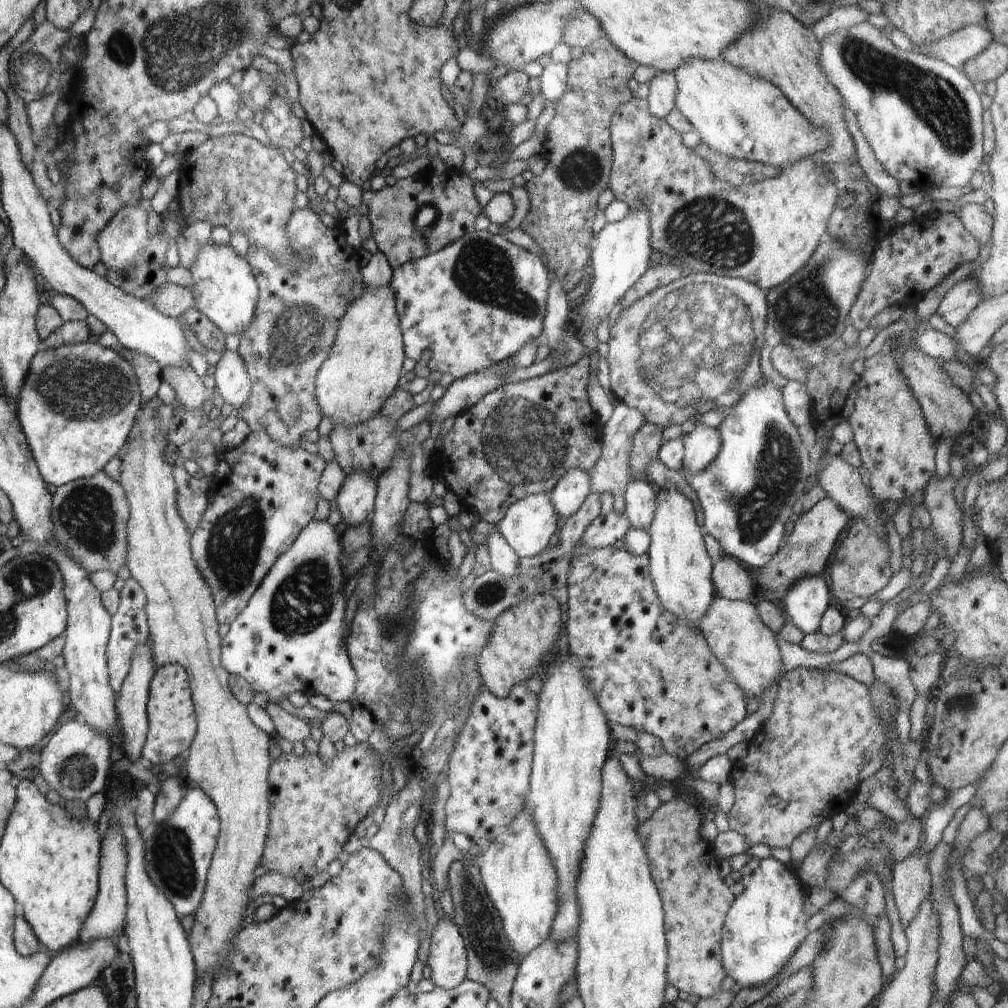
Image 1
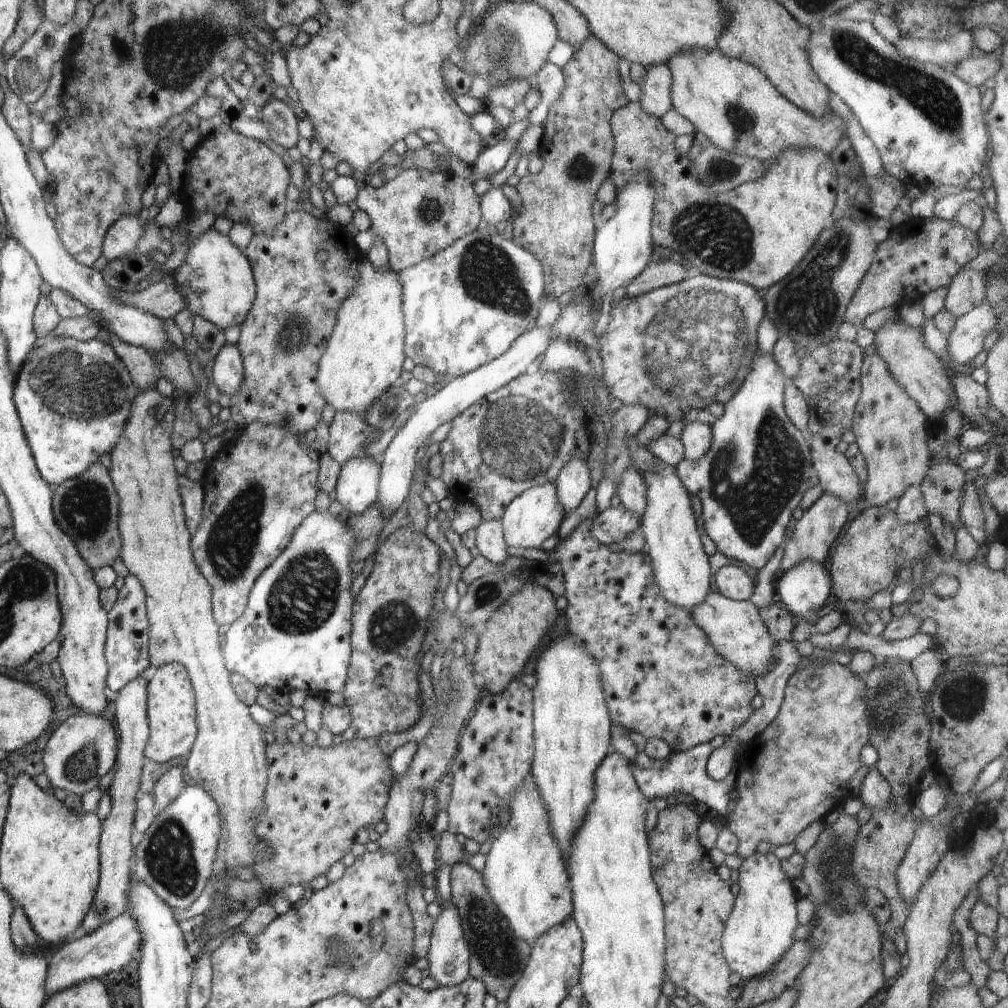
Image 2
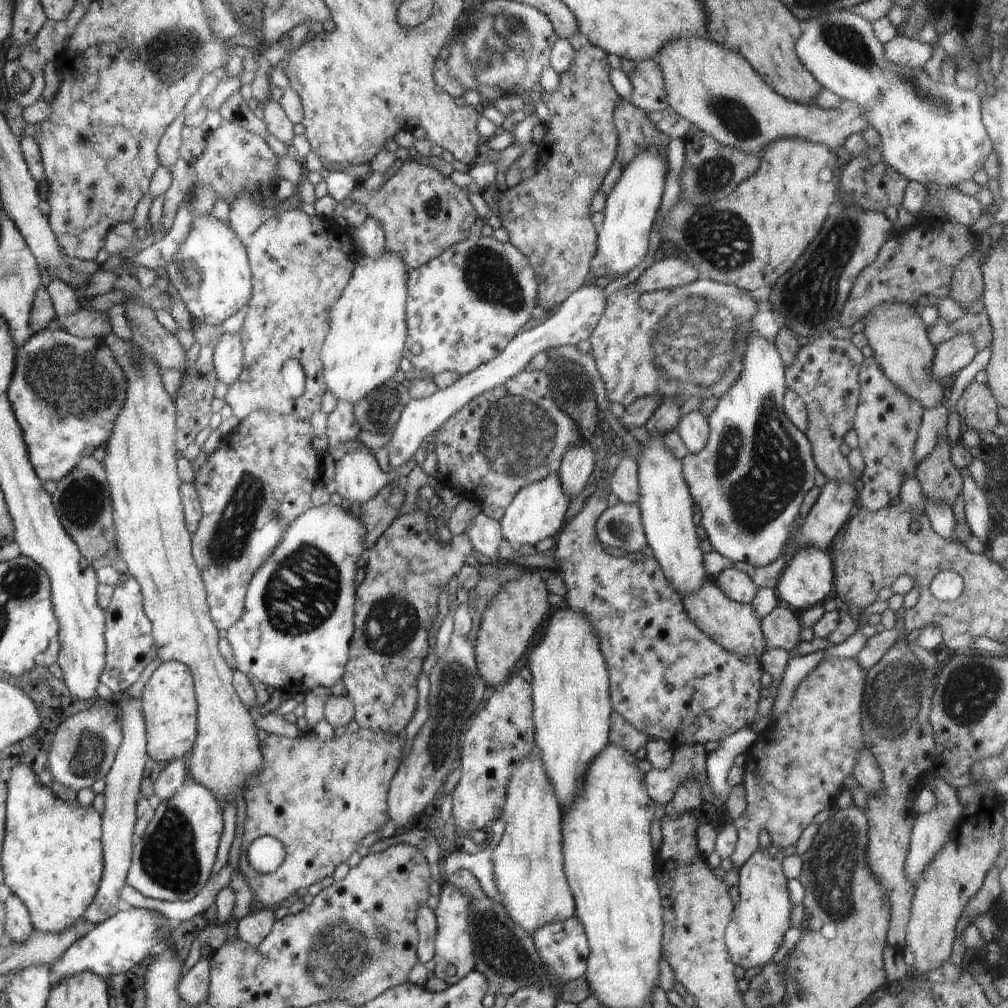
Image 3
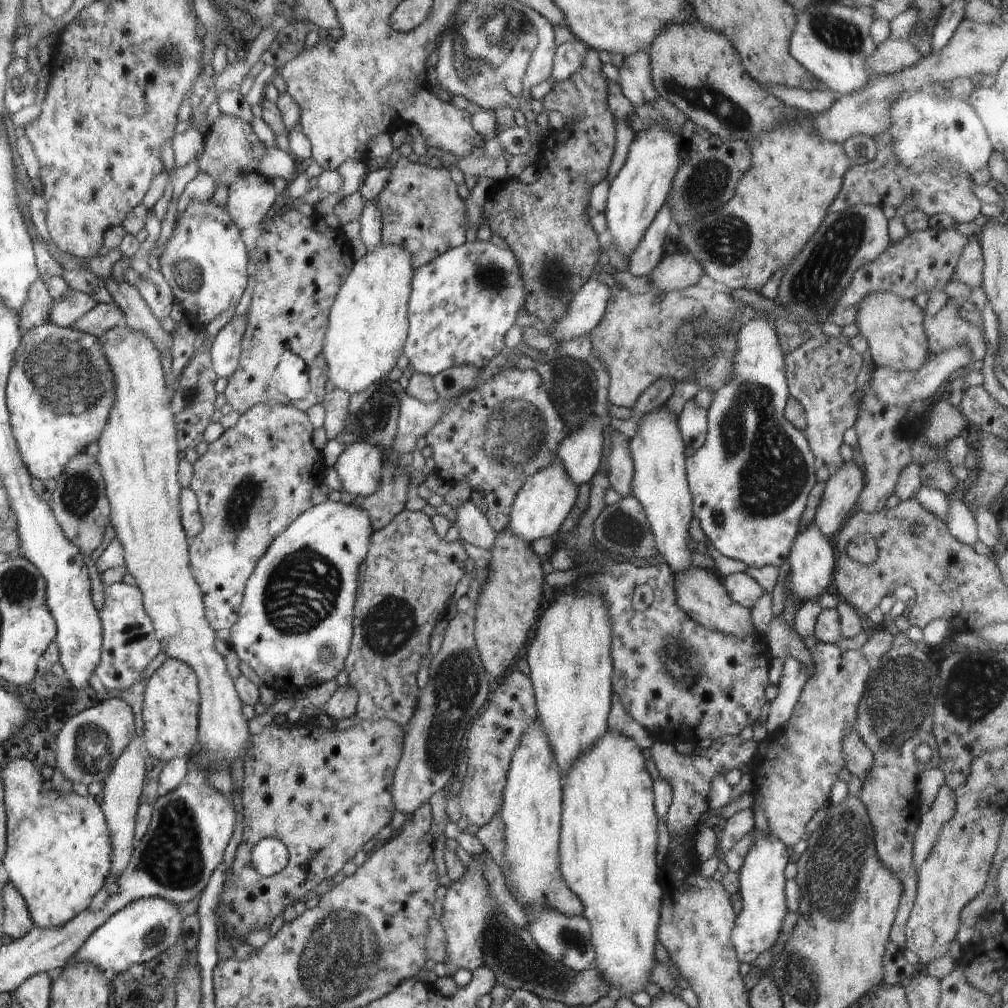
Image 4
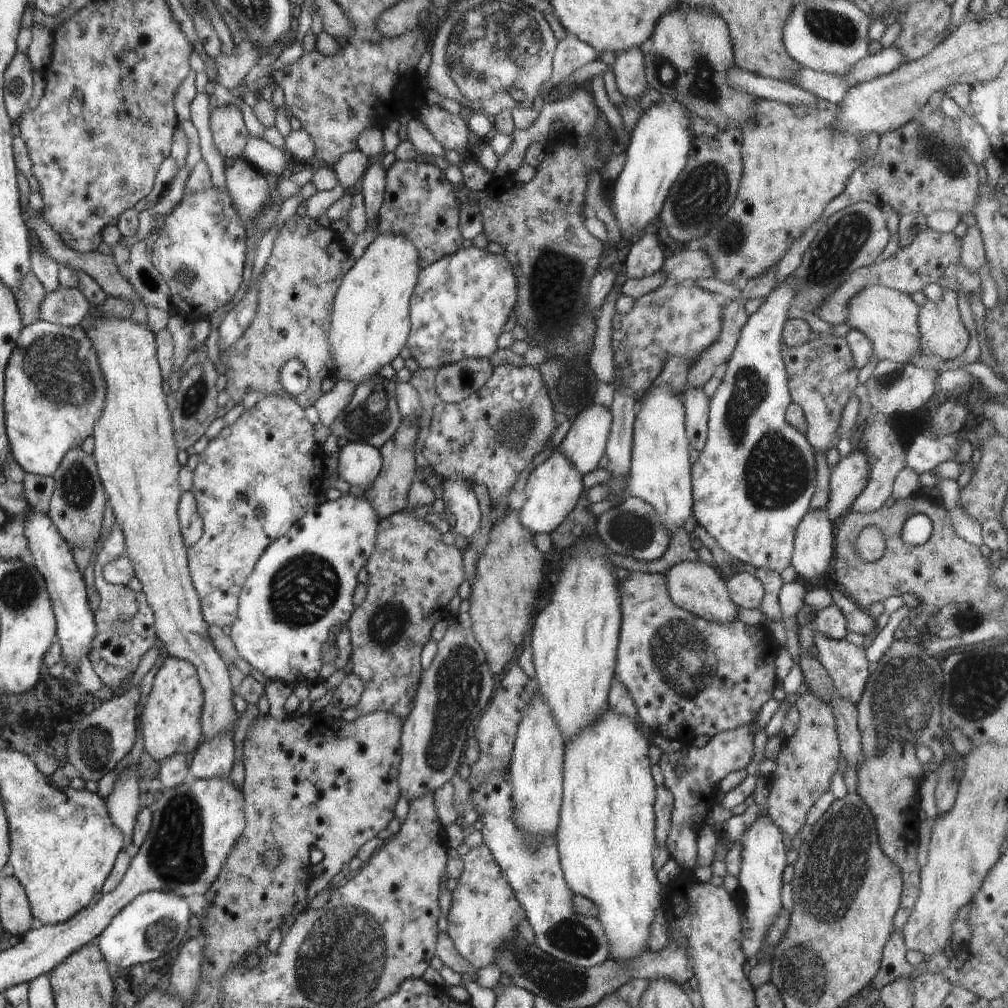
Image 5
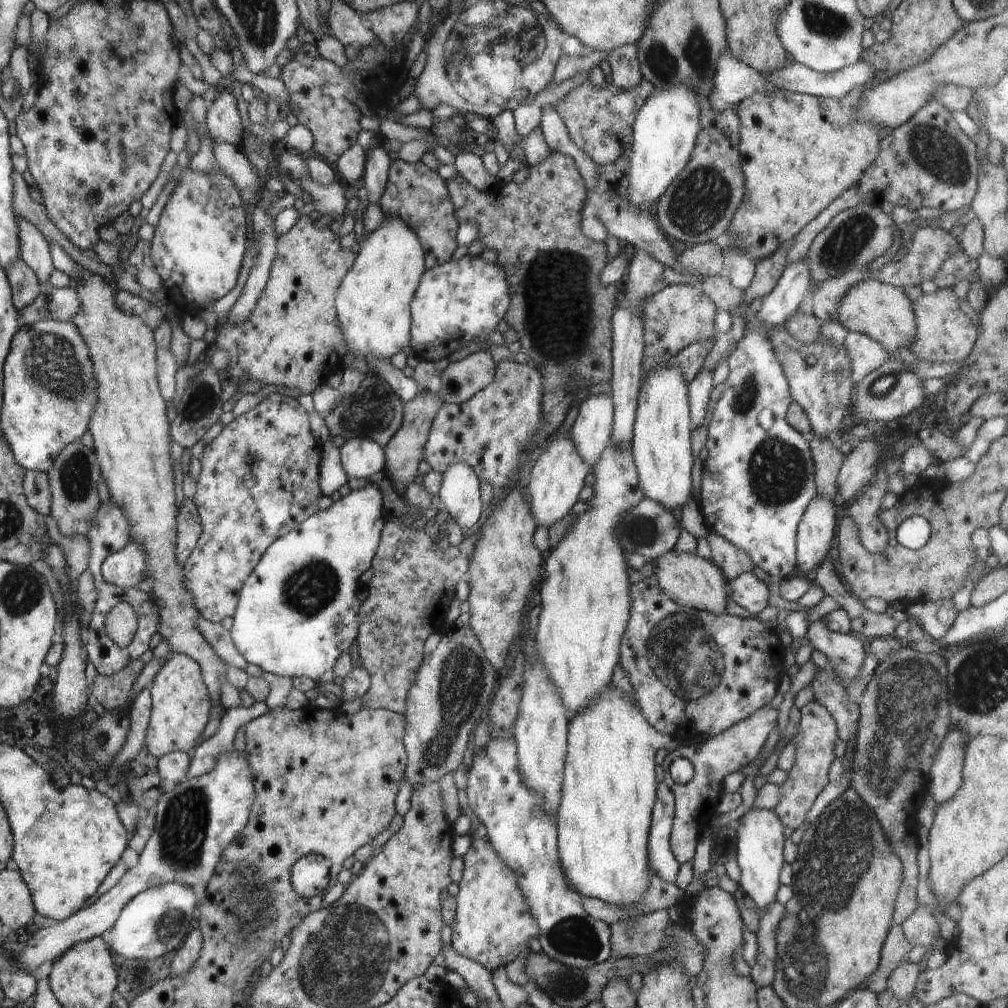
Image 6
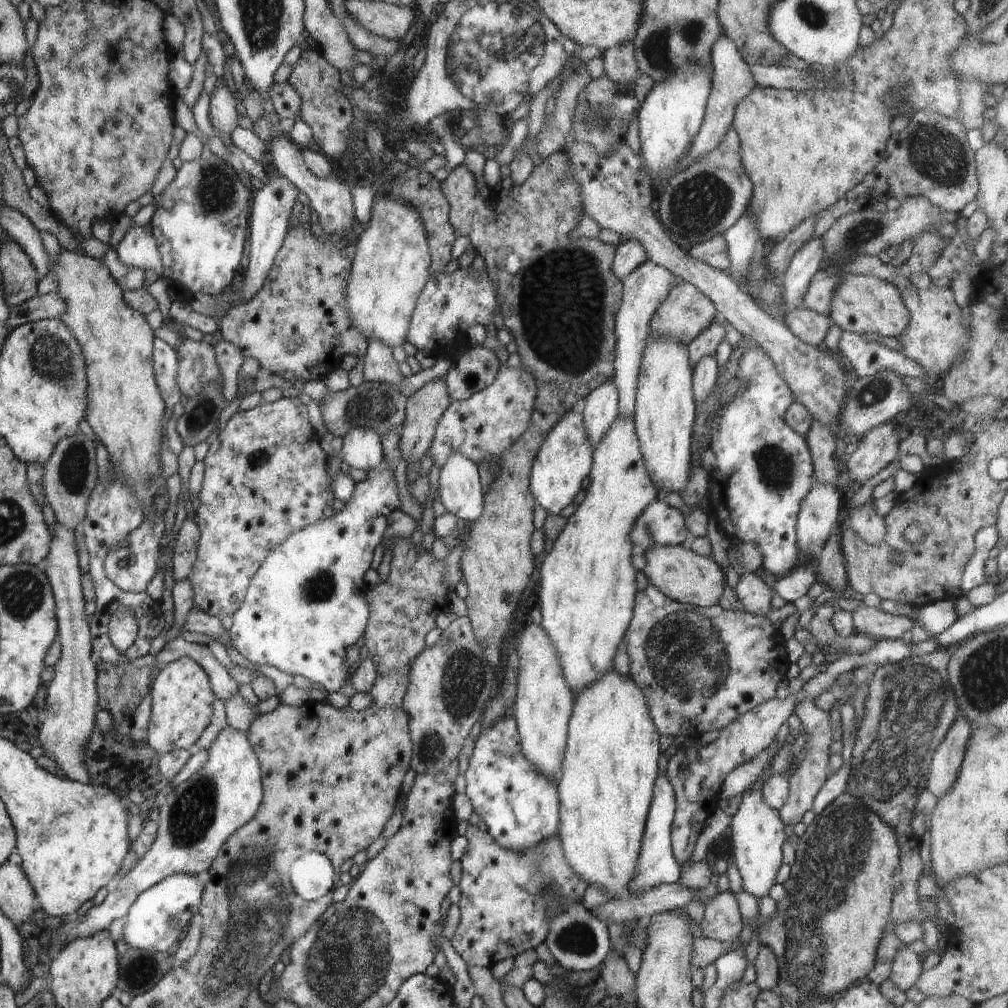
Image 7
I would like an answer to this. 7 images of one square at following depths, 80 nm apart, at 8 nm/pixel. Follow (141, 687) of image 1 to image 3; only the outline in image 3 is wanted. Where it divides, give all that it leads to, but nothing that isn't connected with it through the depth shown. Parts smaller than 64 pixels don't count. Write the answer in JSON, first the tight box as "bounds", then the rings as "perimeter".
{"bounds":[82,696,148,925],"perimeter":[[[130,696],[129,702],[119,701],[117,698],[119,711],[123,718],[123,741],[115,754],[114,762],[105,776],[105,789],[103,790],[105,806],[102,816],[102,844],[104,845],[105,868],[98,890],[90,906],[84,911],[82,918],[93,925],[102,923],[112,915],[116,915],[116,902],[118,902],[118,892],[127,882],[128,868],[130,868],[130,856],[132,856],[132,832],[134,832],[134,822],[137,822],[136,802],[138,802],[138,792],[140,792],[140,782],[142,772],[145,772],[145,764],[148,762],[147,728],[144,714],[140,706],[140,700]]]}

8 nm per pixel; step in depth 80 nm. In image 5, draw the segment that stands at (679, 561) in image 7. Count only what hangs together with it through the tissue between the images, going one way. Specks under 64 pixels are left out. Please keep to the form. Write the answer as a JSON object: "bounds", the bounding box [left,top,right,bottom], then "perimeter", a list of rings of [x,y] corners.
{"bounds":[664,560,738,624],"perimeter":[[[701,560],[681,561],[673,564],[664,574],[668,596],[680,608],[707,621],[726,624],[738,620],[737,606],[730,598],[726,578],[716,565]]]}

